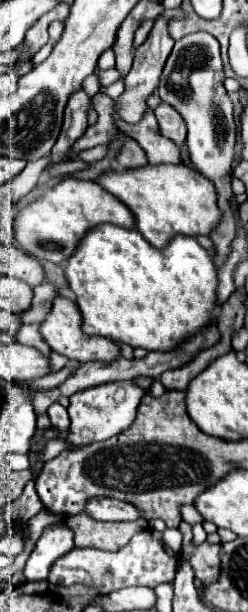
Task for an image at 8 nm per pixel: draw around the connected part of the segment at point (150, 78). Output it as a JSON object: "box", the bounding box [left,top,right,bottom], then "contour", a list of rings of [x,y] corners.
{"box":[121,20,173,124],"contour":[[[155,20],[155,26],[149,34],[149,38],[135,50],[135,60],[133,60],[133,68],[129,70],[129,74],[125,76],[125,94],[123,94],[123,104],[121,104],[121,118],[129,124],[141,120],[143,110],[147,108],[147,96],[155,90],[157,80],[161,76],[161,70],[165,66],[165,60],[169,56],[173,48],[173,40],[167,32],[167,22],[165,20]]]}

